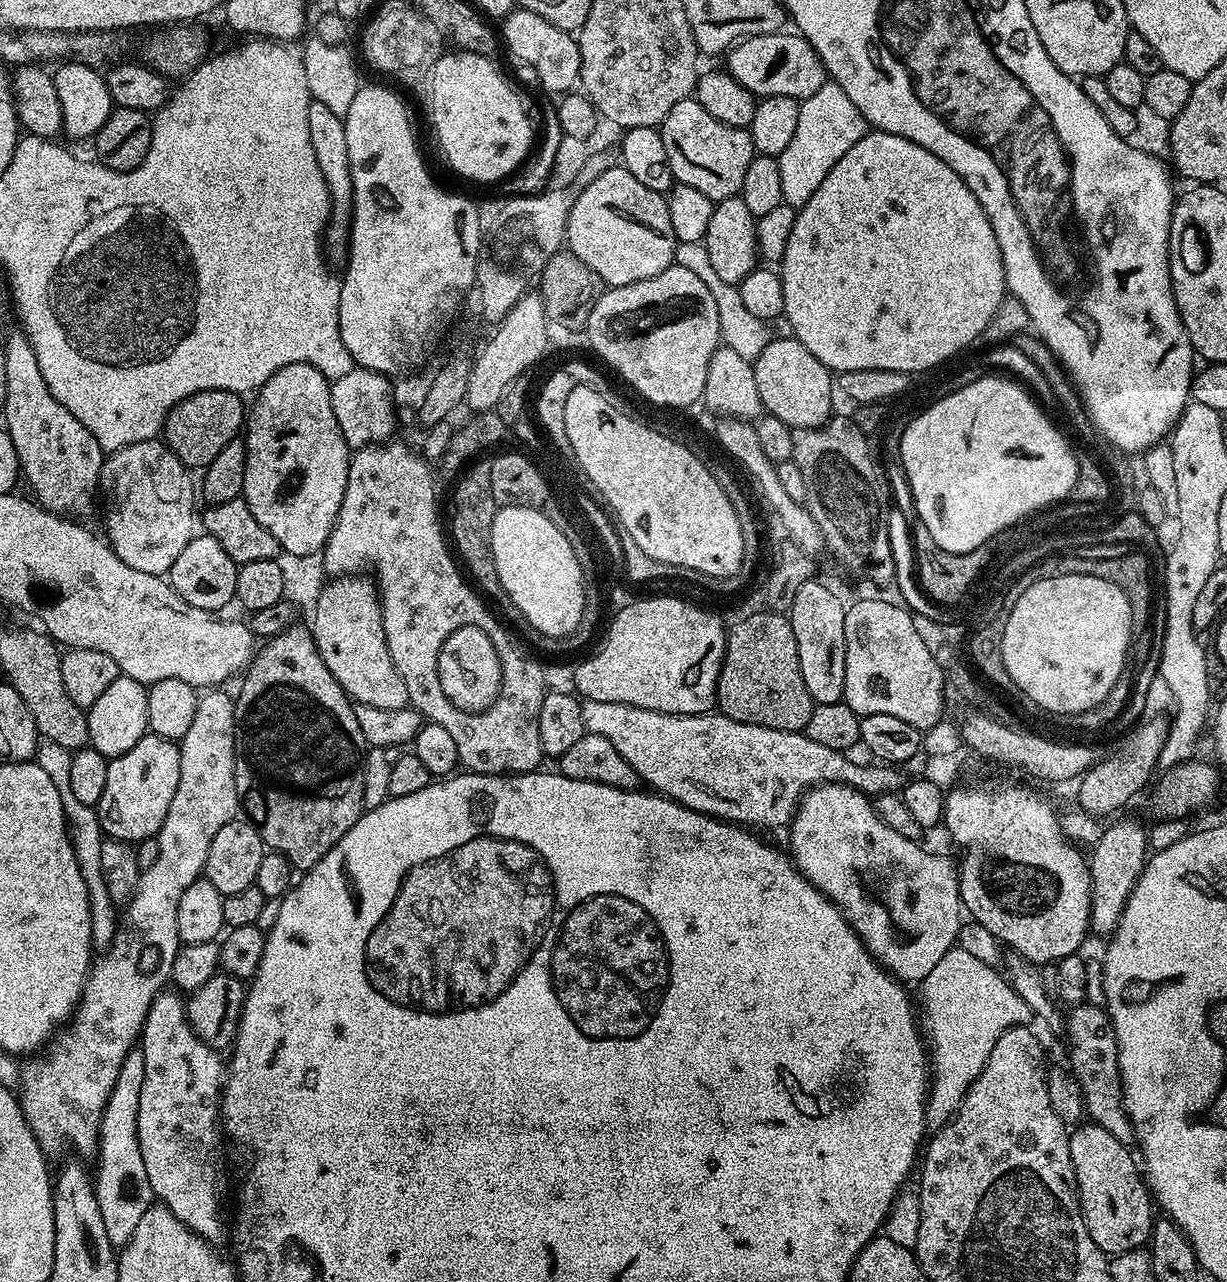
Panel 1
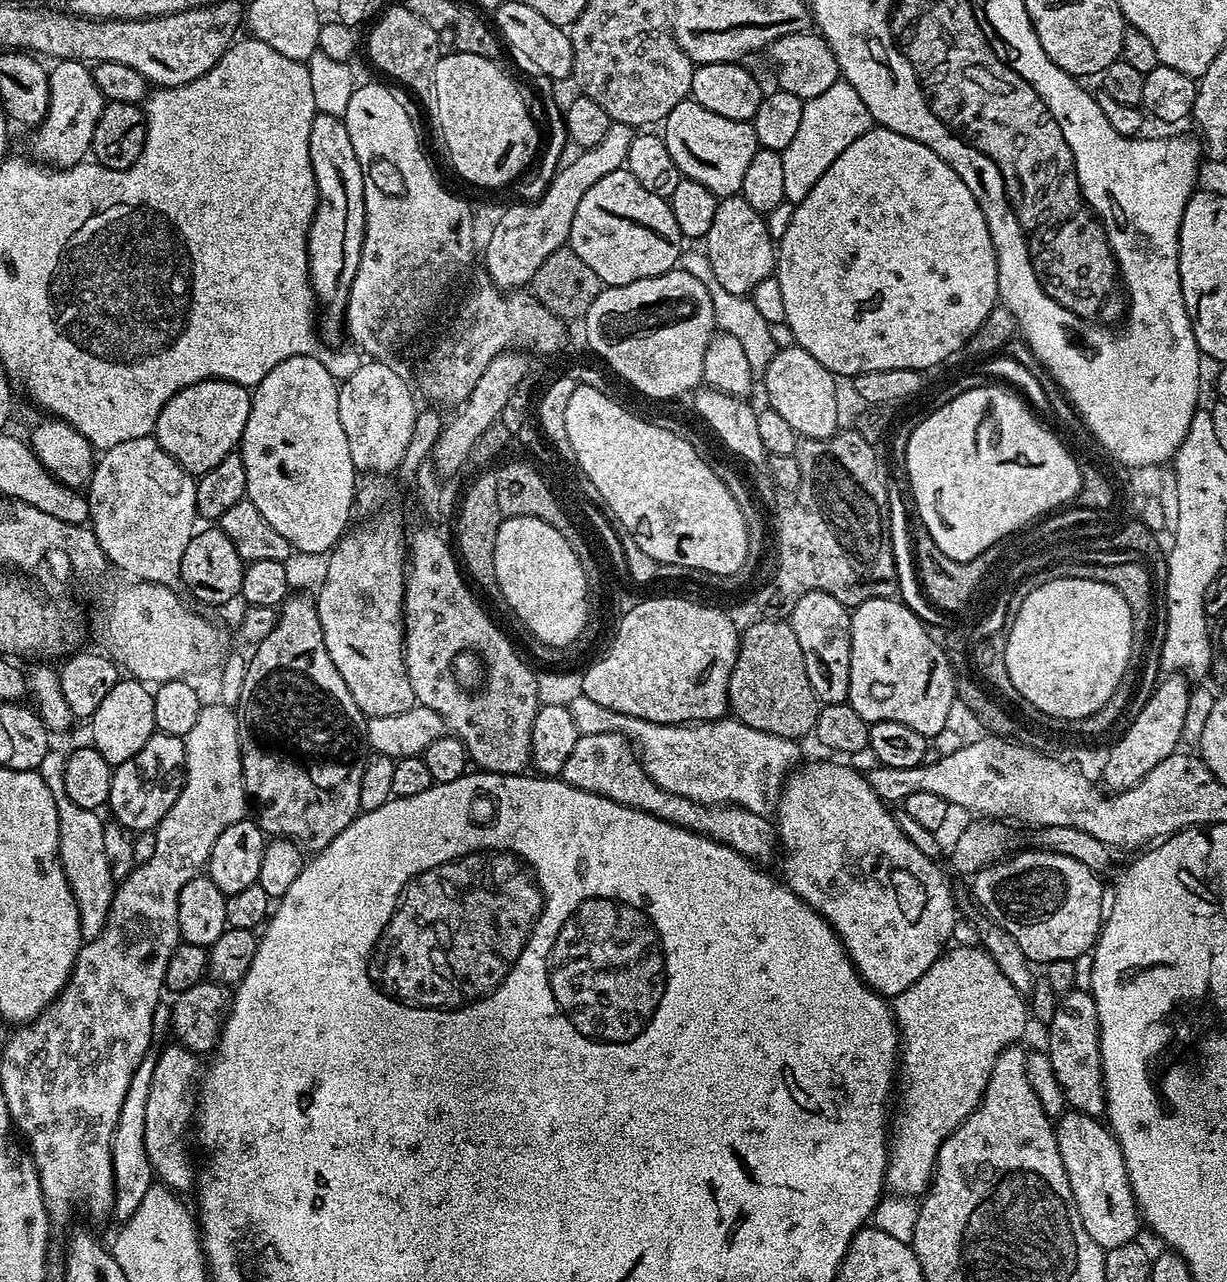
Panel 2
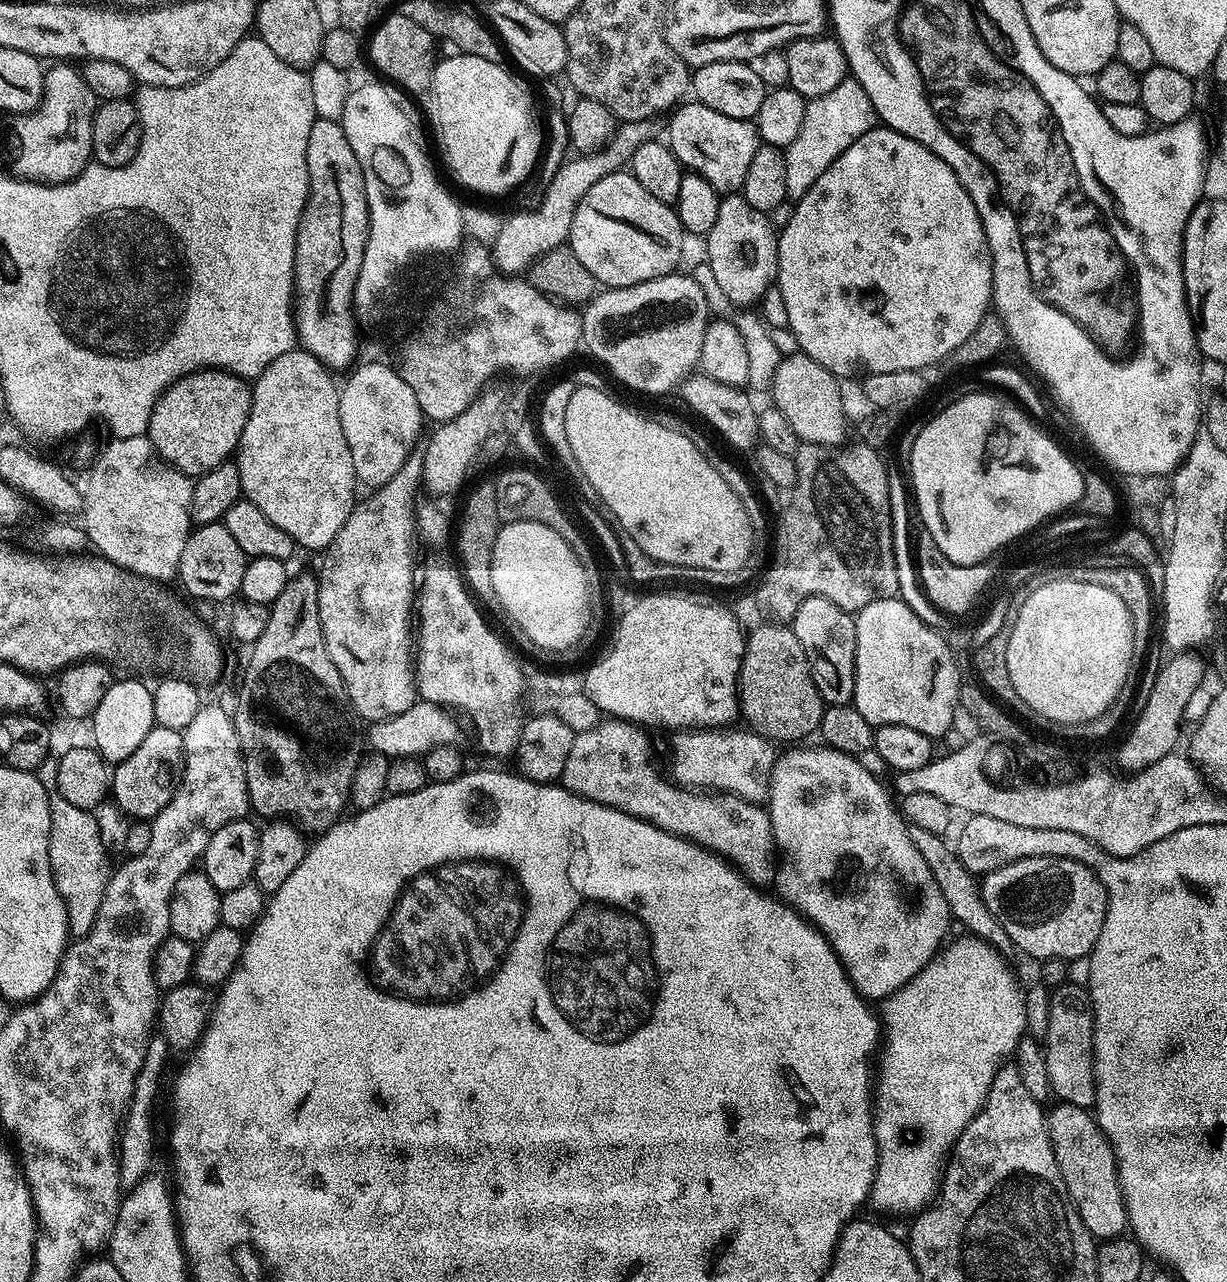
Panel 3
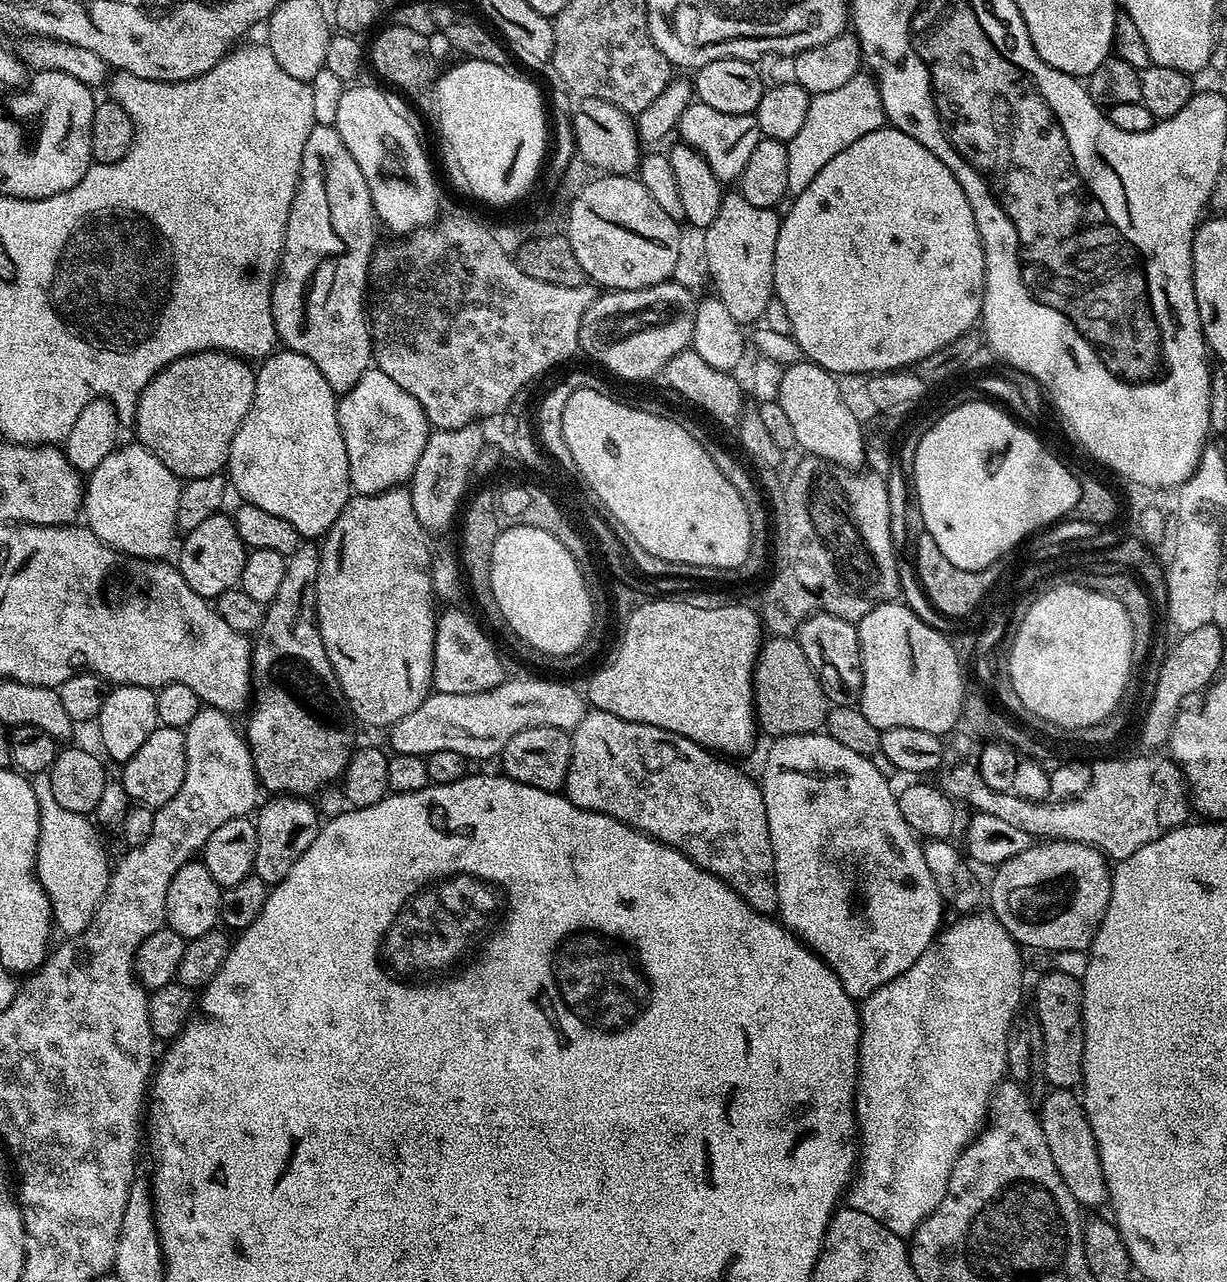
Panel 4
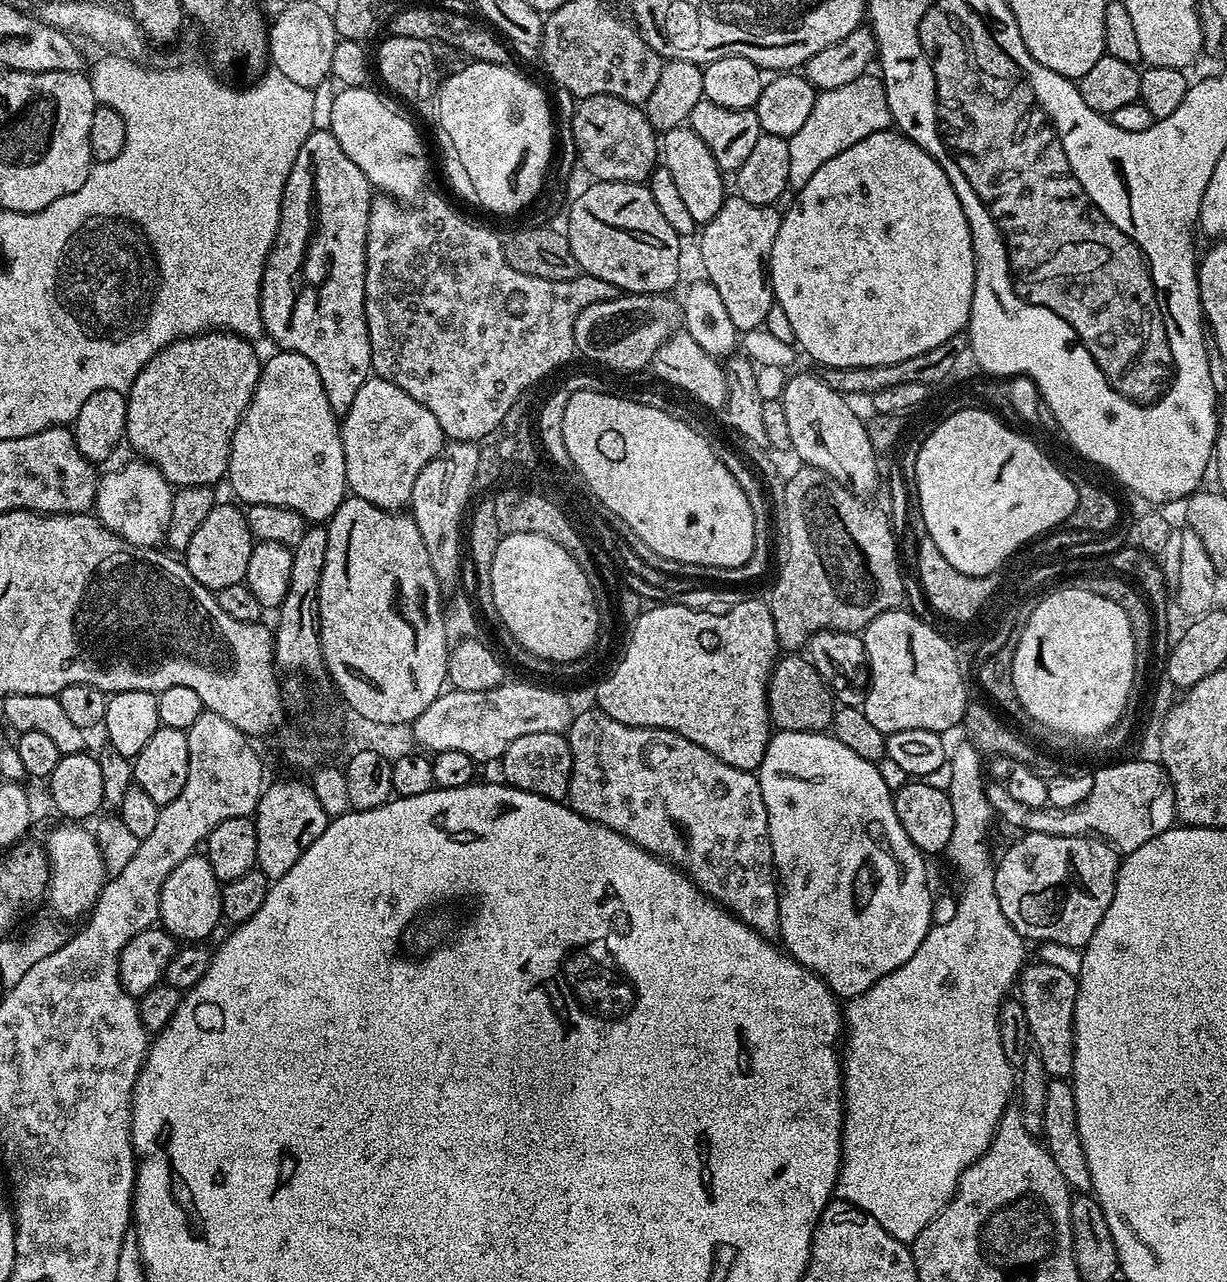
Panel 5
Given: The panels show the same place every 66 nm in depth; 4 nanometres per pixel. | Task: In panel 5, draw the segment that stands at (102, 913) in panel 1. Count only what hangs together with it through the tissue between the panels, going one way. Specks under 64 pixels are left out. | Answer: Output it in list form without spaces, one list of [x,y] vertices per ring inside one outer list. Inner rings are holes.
[[[60,822],[57,828],[48,832],[48,837],[42,840],[42,847],[48,854],[48,891],[46,893],[47,903],[52,903],[52,908],[64,920],[79,921],[96,903],[100,892],[106,883],[106,871],[102,854],[99,852],[99,844],[91,831],[84,829],[85,825],[80,822]]]

